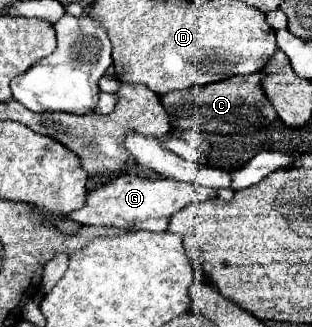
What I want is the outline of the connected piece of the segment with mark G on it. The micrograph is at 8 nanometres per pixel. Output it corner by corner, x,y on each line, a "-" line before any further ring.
125,173
121,177
115,177
93,191
87,193
85,205
67,217
77,221
79,225
97,225
97,227
129,227
139,221
145,221
149,217
171,217
181,207
193,203
193,201
205,201
217,197
215,189
183,183
183,181
171,181
171,179
149,179
141,175

